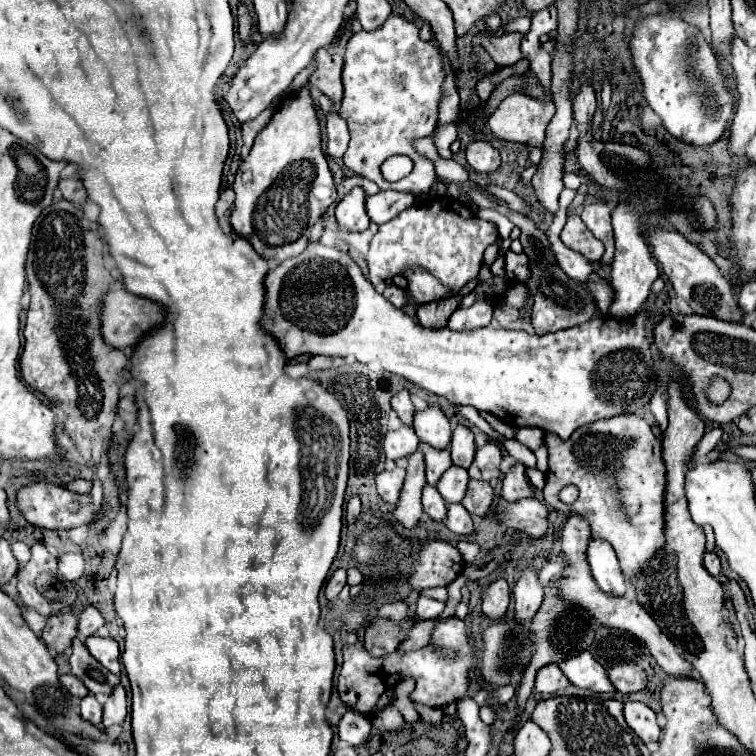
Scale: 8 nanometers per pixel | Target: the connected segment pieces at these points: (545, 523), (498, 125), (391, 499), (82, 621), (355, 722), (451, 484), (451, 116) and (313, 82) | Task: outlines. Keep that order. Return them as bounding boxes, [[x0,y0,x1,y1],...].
[[495,498,549,538],[487,92,555,148],[377,468,405,504],[79,606,105,636],[337,710,371,748],[437,466,469,502],[439,64,459,124],[309,48,343,100]]

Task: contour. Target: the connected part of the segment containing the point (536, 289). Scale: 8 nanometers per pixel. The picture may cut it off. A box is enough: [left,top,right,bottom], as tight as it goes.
[459,180,597,334]

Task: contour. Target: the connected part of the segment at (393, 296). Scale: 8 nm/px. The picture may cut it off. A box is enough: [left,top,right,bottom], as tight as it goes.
[383,284,407,308]

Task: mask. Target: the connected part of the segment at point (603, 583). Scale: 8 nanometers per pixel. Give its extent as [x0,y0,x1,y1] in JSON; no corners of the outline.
[587,540,627,596]

